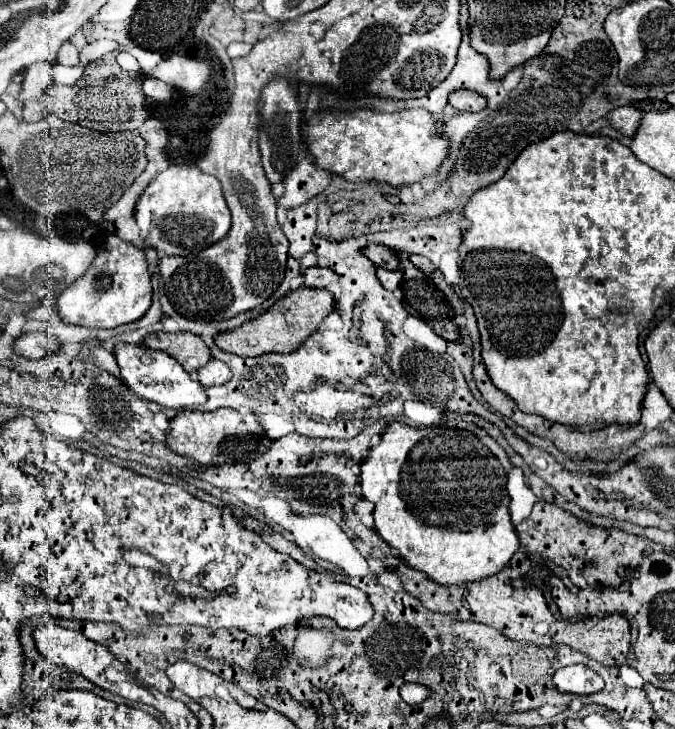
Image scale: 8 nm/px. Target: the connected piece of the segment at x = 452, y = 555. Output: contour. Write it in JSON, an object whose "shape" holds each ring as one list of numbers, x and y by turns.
{"shape":[[391,422,387,426,387,430,381,434,381,442,379,446,371,448,367,460,361,464,361,488,363,488,363,498,375,504,375,530,379,532,379,536,391,546,395,548,395,552,399,554,399,558,403,558,411,568,425,572,427,576,431,576,435,582,451,586,451,584,463,584,463,582,471,582,471,580,479,580,479,578,487,578,495,572,499,572,509,560,511,556,519,550,519,536,517,530,511,522,511,514,509,514,509,494,507,494,507,476,505,470,501,466,501,462,497,460,497,456,469,430,461,430,461,428,449,428,449,426,429,426,429,428,411,428,403,422]]}

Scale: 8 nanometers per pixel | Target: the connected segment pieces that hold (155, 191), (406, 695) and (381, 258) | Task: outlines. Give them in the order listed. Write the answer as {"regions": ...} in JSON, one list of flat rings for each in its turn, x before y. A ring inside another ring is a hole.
{"regions":[[[171,164,157,174,137,202,135,210,141,236,147,246,167,256,189,256,221,240,231,228,231,212,225,204,221,182,201,172,195,164]],[[403,684,403,686,401,686,401,698,403,698,407,704,425,702,429,696,431,696,431,692,429,692,425,686,419,686,419,684]],[[371,244,363,250,363,254,379,268,385,268,385,270,397,270,401,264,399,264,399,254,387,246,377,246,377,244]]]}

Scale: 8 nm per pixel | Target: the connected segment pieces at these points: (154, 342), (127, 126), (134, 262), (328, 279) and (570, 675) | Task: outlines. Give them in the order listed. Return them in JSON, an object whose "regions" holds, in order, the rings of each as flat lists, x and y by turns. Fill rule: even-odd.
{"regions":[[[153,332,145,336,145,346,173,356,187,372,195,372,211,358,209,346,191,332]],[[109,52,103,58,91,62,85,68,85,74,73,86,53,88,47,112,59,112,61,120,75,122,101,132,137,130,147,118,141,86,143,86,143,74,123,70,117,64,117,54]],[[115,234,107,236,87,272,61,292,57,300,61,318,69,324,87,328,115,328,141,318,149,310,153,296,151,274,147,268,145,250,123,242]],[[311,266,305,270,305,286,309,288,327,288,333,280,337,280,337,274,331,268]],[[577,664,577,666,567,666,567,668,559,668,553,674,553,684,557,690,561,692,573,692,573,694,593,694,603,690,605,682,599,674,595,674,595,670]]]}

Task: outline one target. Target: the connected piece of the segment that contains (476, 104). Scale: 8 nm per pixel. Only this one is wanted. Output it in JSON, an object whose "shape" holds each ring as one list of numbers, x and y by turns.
{"shape":[[455,90,449,94,449,104,461,112,481,112,487,106,487,100,471,90]]}

